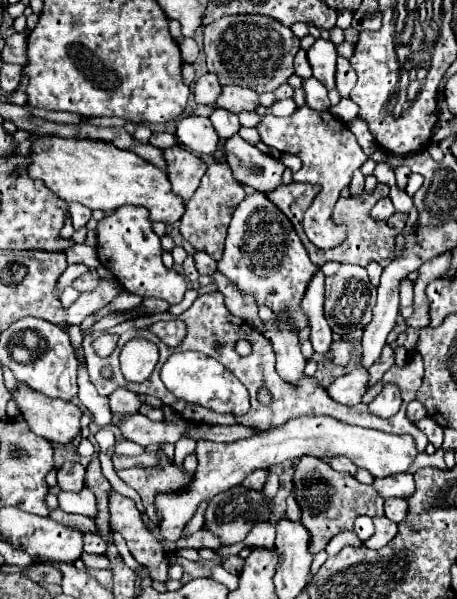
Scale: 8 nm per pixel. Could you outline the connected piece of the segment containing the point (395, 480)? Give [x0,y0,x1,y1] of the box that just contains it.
[374,472,416,498]

